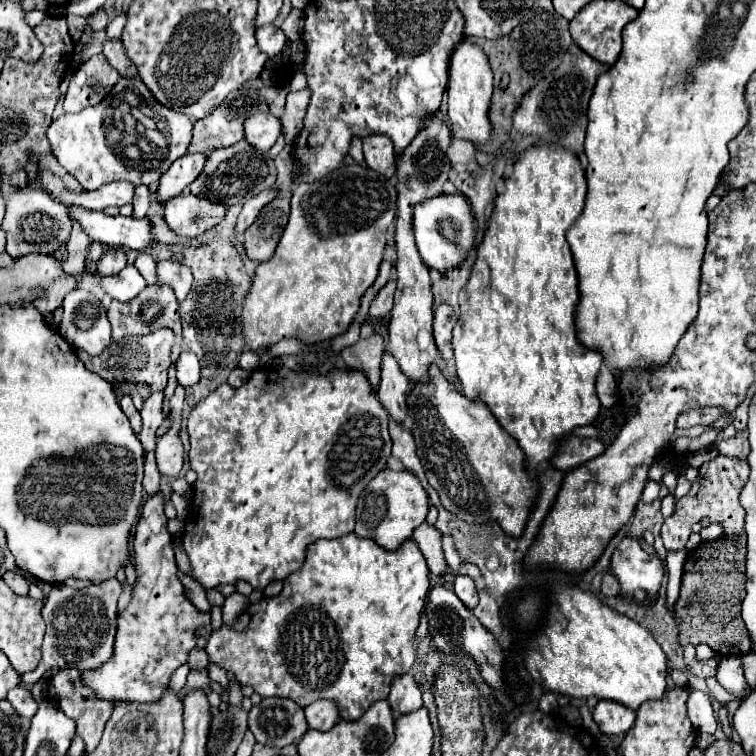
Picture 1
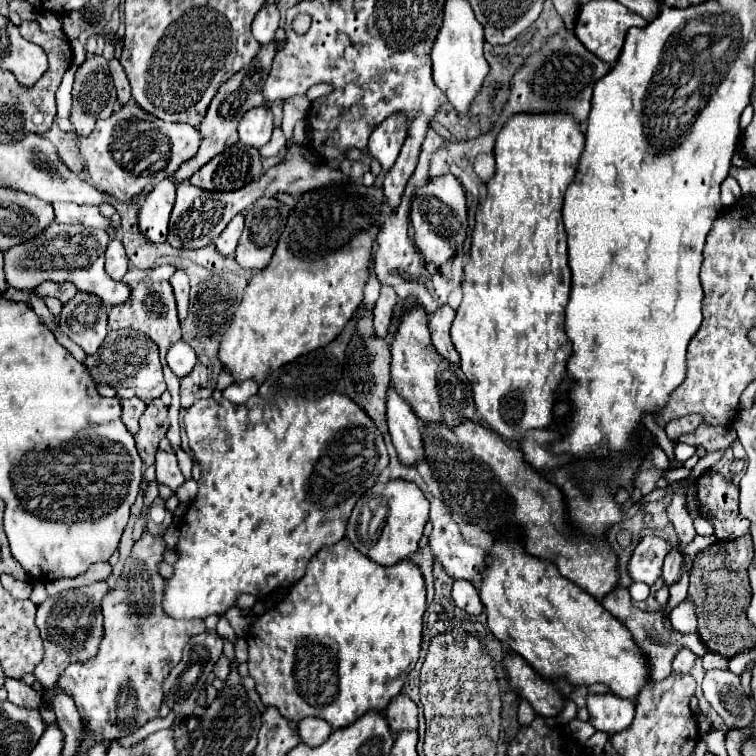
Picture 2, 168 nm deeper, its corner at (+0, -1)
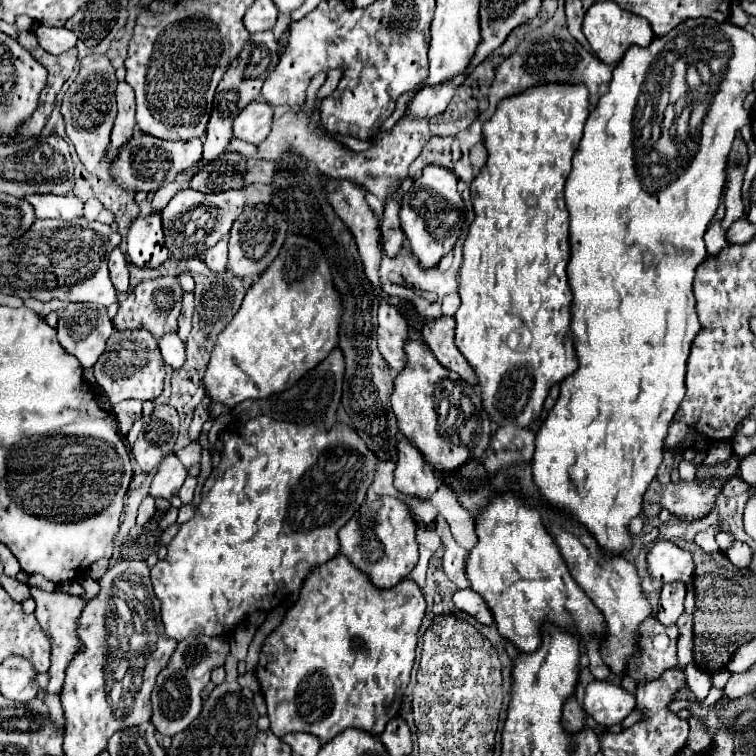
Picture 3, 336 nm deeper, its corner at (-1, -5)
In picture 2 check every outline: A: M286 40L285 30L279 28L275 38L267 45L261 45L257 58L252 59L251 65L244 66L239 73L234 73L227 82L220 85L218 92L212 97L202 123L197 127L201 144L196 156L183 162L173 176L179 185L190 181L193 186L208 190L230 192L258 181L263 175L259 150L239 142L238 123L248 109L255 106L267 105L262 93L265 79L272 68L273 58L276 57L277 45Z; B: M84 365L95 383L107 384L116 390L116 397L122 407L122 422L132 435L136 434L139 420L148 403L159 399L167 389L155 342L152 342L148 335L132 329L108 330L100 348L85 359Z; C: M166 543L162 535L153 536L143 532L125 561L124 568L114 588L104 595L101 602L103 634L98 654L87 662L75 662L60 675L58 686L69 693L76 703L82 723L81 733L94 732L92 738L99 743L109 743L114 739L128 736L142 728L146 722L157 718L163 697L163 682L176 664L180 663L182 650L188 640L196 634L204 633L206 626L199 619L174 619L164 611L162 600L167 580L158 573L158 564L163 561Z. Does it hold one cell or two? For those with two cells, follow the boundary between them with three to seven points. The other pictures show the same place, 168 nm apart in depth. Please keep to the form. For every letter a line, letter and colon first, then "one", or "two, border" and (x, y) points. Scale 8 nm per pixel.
A: two, border (238, 141), (229, 145), (204, 163), (189, 180)
B: two, border (120, 400), (122, 398), (135, 397), (142, 399), (147, 404)
C: one

